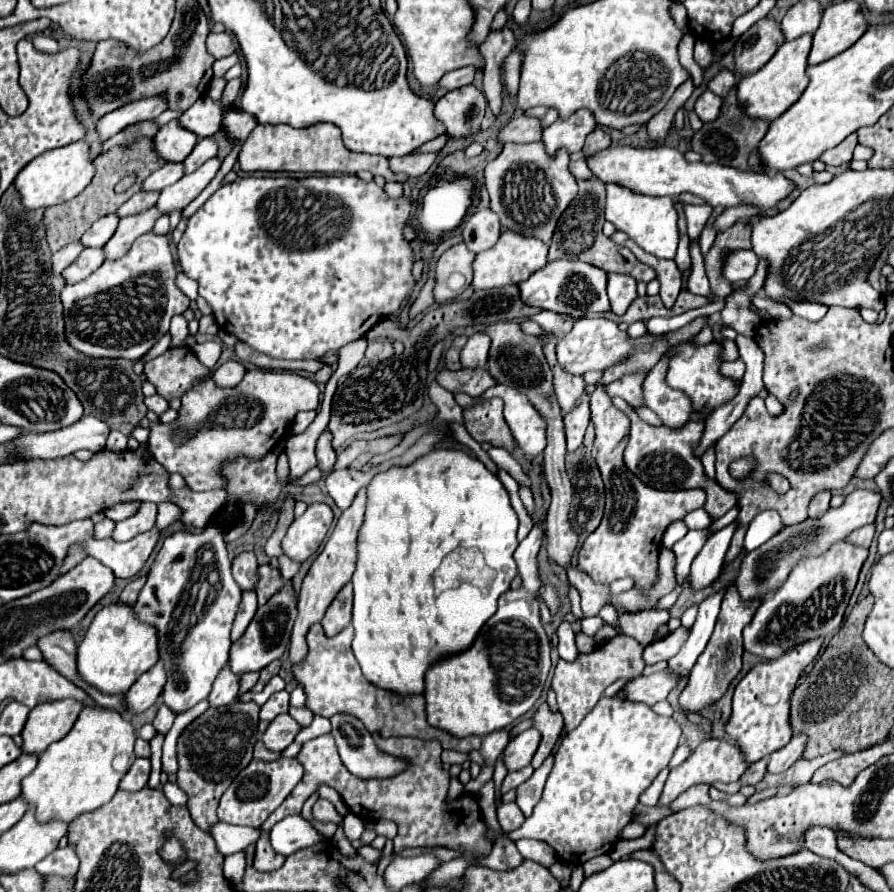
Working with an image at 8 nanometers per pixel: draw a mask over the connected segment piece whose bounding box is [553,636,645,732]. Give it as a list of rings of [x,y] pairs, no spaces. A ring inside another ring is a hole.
[[[615,636],[607,644],[601,644],[595,652],[579,654],[579,662],[559,660],[559,664],[555,668],[555,678],[553,678],[553,690],[557,694],[559,712],[563,714],[567,732],[575,730],[581,724],[581,720],[595,708],[595,704],[603,696],[603,690],[609,684],[613,684],[619,678],[641,676],[645,667],[642,658],[643,651],[644,647],[637,640],[633,640],[629,636]]]

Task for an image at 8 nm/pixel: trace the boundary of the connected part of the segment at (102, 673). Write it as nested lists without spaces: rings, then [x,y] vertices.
[[[121,600],[105,606],[97,612],[93,618],[83,642],[79,644],[79,658],[77,668],[85,682],[95,686],[97,690],[105,694],[123,694],[127,692],[133,682],[153,668],[159,660],[159,648],[157,648],[157,628],[141,622],[131,604],[125,604]]]

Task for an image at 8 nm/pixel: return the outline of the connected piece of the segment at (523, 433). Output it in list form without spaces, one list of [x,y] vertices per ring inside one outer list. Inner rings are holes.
[[[497,384],[483,394],[483,398],[491,398],[491,396],[503,398],[505,422],[511,428],[517,446],[529,456],[541,454],[547,446],[545,442],[547,424],[545,418],[533,408],[529,398],[519,390],[515,390],[513,386],[503,386],[503,384]]]

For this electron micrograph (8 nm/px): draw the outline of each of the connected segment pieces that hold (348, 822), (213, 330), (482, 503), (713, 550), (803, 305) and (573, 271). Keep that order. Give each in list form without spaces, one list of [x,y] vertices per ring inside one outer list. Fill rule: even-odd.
[[[349,812],[344,818],[344,832],[349,841],[360,839],[365,831],[364,824],[359,816]]]
[[[204,315],[199,320],[199,329],[198,332],[202,334],[212,334],[216,335],[220,328],[216,321],[214,321],[213,315]]]
[[[433,450],[421,458],[417,458],[411,466],[407,468],[389,468],[387,472],[377,474],[371,484],[367,486],[367,514],[365,514],[365,522],[361,526],[359,532],[359,542],[357,542],[357,550],[359,550],[359,558],[357,558],[357,570],[353,574],[353,588],[355,588],[355,602],[353,602],[353,628],[355,628],[355,636],[353,636],[353,654],[363,670],[363,676],[373,684],[379,686],[383,690],[401,694],[401,696],[413,696],[413,694],[423,694],[425,692],[425,672],[431,668],[433,662],[439,662],[441,658],[453,656],[461,650],[467,650],[467,646],[473,644],[473,640],[477,638],[481,626],[485,624],[491,614],[495,614],[495,610],[489,608],[489,602],[497,602],[497,598],[509,590],[511,580],[517,576],[517,564],[513,560],[513,552],[517,548],[517,516],[511,508],[509,496],[503,488],[503,484],[497,480],[495,474],[491,474],[483,462],[473,460],[467,452],[461,450]],[[455,548],[479,548],[483,554],[483,560],[487,564],[485,570],[485,580],[477,582],[477,584],[461,584],[459,588],[451,588],[445,590],[441,594],[435,594],[435,584],[433,584],[433,574],[439,568],[439,562]]]
[[[729,524],[723,530],[715,532],[713,536],[709,536],[709,540],[701,548],[701,552],[695,556],[695,560],[691,564],[691,574],[689,574],[693,592],[707,588],[719,576],[727,546],[733,538],[733,532],[735,532],[735,524]]]
[[[783,298],[783,300],[777,300],[785,306],[789,306],[789,310],[797,316],[803,316],[807,320],[821,320],[827,312],[827,308],[823,304],[817,304],[817,302],[799,302],[799,300],[789,300],[789,298]]]
[[[549,260],[541,270],[535,270],[527,280],[519,282],[519,294],[521,300],[527,306],[537,306],[541,310],[551,310],[557,314],[571,314],[571,316],[583,316],[589,310],[589,298],[587,294],[595,298],[595,292],[599,288],[599,300],[609,300],[605,286],[607,286],[607,272],[579,260]]]

